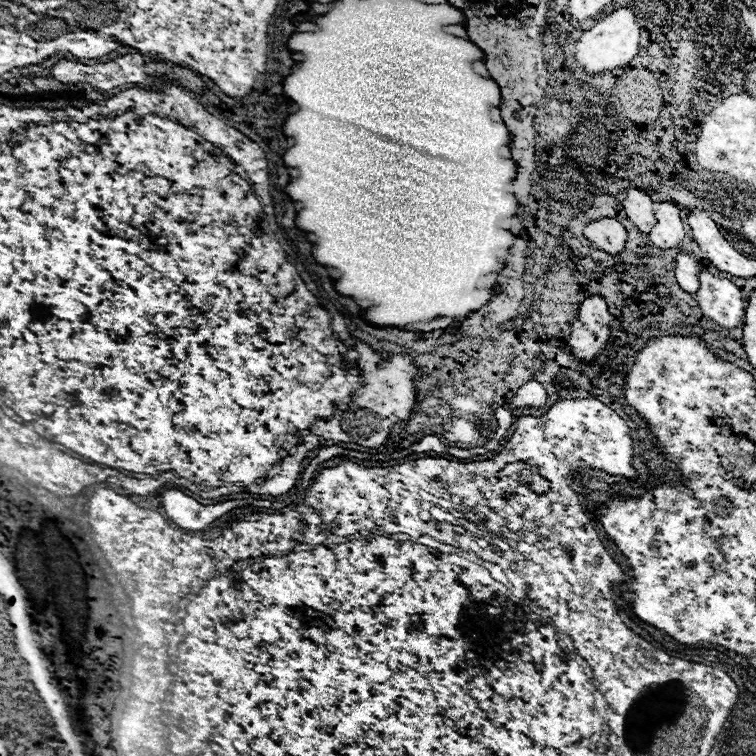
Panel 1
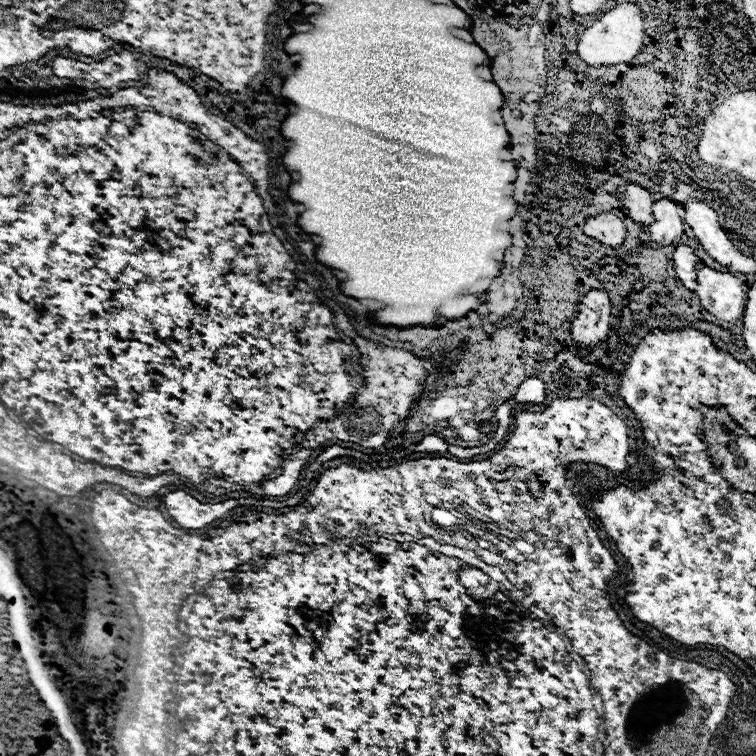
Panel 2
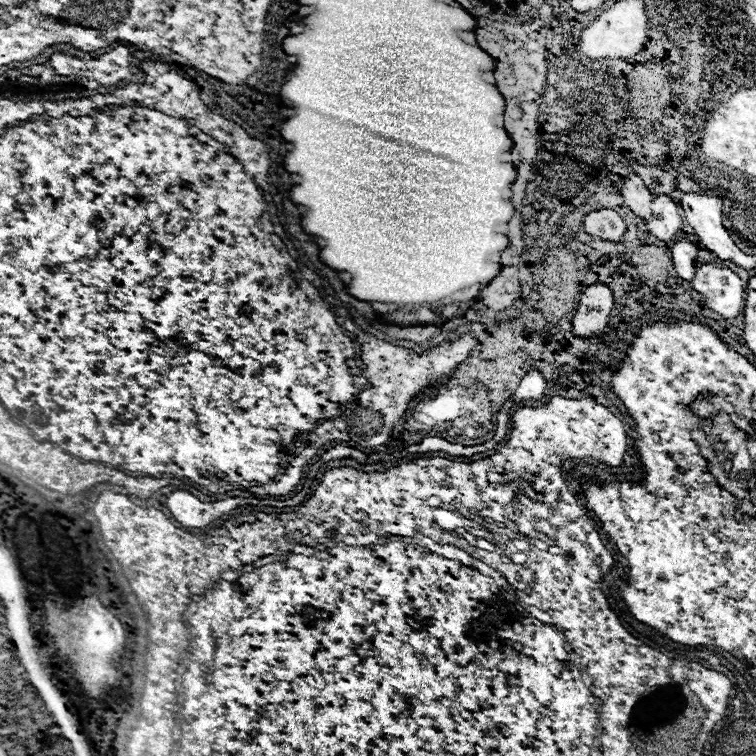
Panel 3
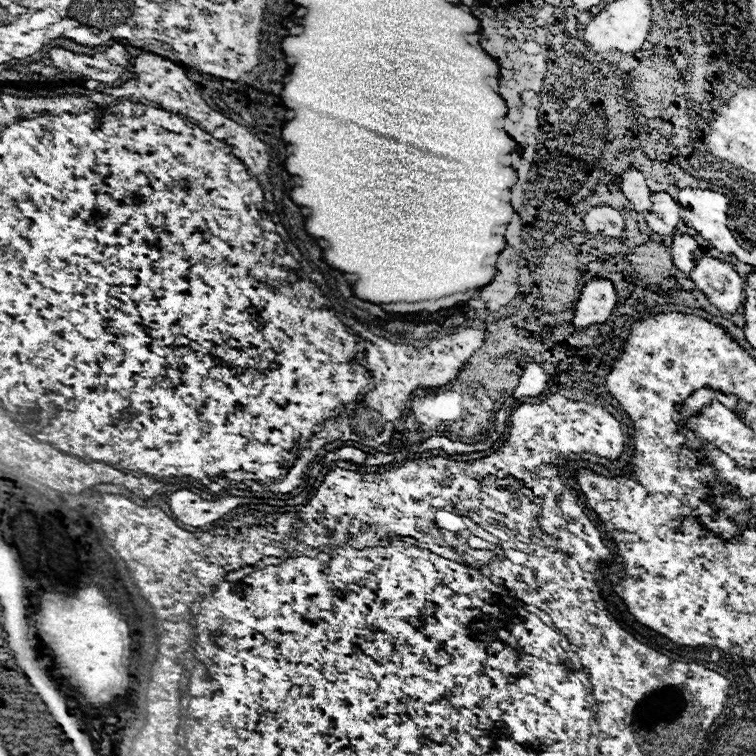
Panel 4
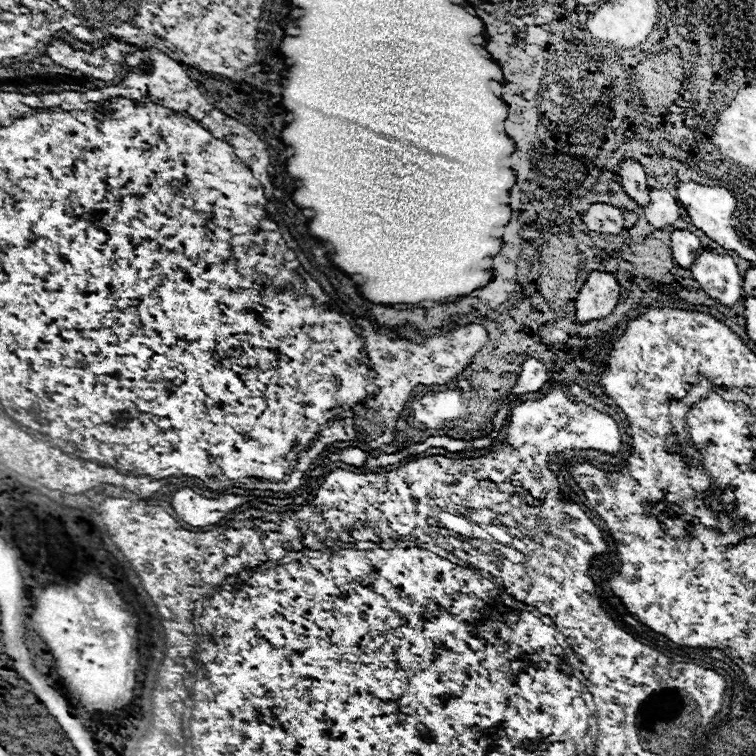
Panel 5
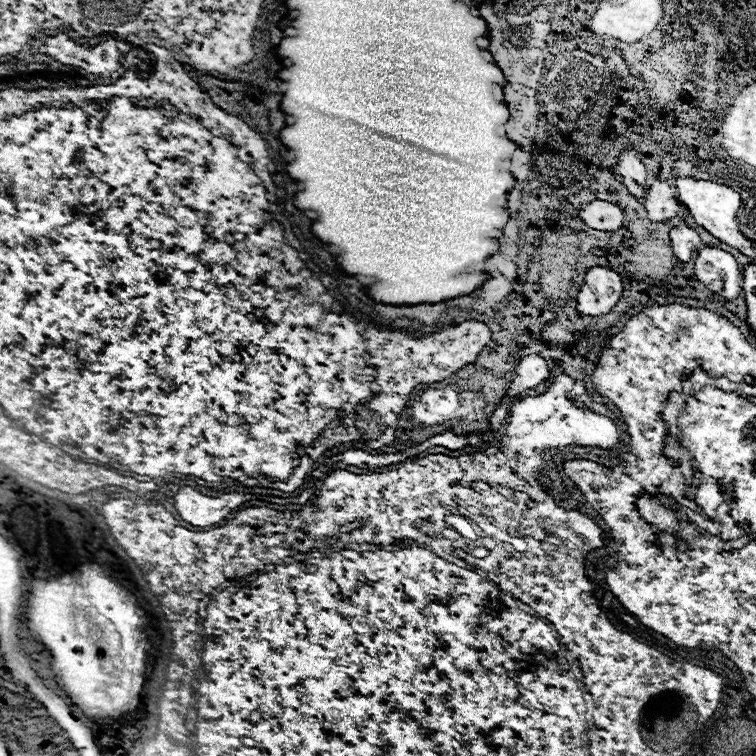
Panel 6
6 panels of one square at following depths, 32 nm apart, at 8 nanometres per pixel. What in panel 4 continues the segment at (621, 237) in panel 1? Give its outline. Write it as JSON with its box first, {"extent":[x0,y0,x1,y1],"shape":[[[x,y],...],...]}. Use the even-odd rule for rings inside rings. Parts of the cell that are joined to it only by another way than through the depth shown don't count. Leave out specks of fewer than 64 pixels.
{"extent":[584,206,624,238],"shape":[[[594,206],[586,212],[584,224],[592,234],[606,234],[618,238],[624,230],[624,218],[616,208],[610,206]]]}

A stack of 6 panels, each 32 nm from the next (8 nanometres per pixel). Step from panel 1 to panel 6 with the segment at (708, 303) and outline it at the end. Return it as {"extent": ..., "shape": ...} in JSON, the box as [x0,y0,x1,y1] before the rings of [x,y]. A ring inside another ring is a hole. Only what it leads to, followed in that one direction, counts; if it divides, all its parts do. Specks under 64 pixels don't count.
{"extent":[694,246,742,300],"shape":[[[702,246],[694,258],[694,272],[712,292],[718,292],[724,300],[732,300],[742,290],[742,272],[736,258],[718,248]]]}

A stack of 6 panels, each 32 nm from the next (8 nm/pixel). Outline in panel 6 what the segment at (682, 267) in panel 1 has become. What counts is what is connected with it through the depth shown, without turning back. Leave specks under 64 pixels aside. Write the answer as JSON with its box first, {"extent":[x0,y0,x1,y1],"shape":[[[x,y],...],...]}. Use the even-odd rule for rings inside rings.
{"extent":[670,224,702,262],"shape":[[[686,224],[672,226],[670,228],[670,240],[672,240],[672,250],[674,250],[676,258],[682,260],[682,262],[692,260],[702,246],[702,240],[700,240],[698,232],[692,230]]]}

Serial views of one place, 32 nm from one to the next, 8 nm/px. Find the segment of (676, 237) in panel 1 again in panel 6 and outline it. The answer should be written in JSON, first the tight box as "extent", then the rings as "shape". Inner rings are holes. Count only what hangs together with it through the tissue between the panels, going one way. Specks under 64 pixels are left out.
{"extent":[646,176,680,220],"shape":[[[654,176],[654,182],[648,186],[646,210],[652,220],[670,220],[680,210],[678,200],[672,196],[670,184],[660,180],[658,176]]]}

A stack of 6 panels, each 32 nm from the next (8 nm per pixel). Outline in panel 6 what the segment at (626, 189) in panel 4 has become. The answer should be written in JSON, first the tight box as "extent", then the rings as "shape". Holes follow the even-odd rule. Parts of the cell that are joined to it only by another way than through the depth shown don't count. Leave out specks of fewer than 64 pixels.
{"extent":[614,148,646,198],"shape":[[[626,148],[618,154],[614,172],[622,178],[622,184],[634,196],[640,198],[646,194],[646,166],[642,164],[642,158],[634,148]]]}

